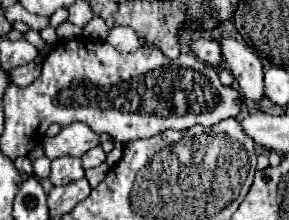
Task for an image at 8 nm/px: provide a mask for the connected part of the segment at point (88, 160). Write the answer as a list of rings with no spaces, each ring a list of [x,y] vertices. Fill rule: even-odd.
[[[97,146],[97,148],[91,148],[89,152],[85,152],[85,156],[81,160],[83,160],[83,168],[85,170],[87,168],[95,168],[95,166],[105,162],[105,152],[103,152],[101,146]]]

